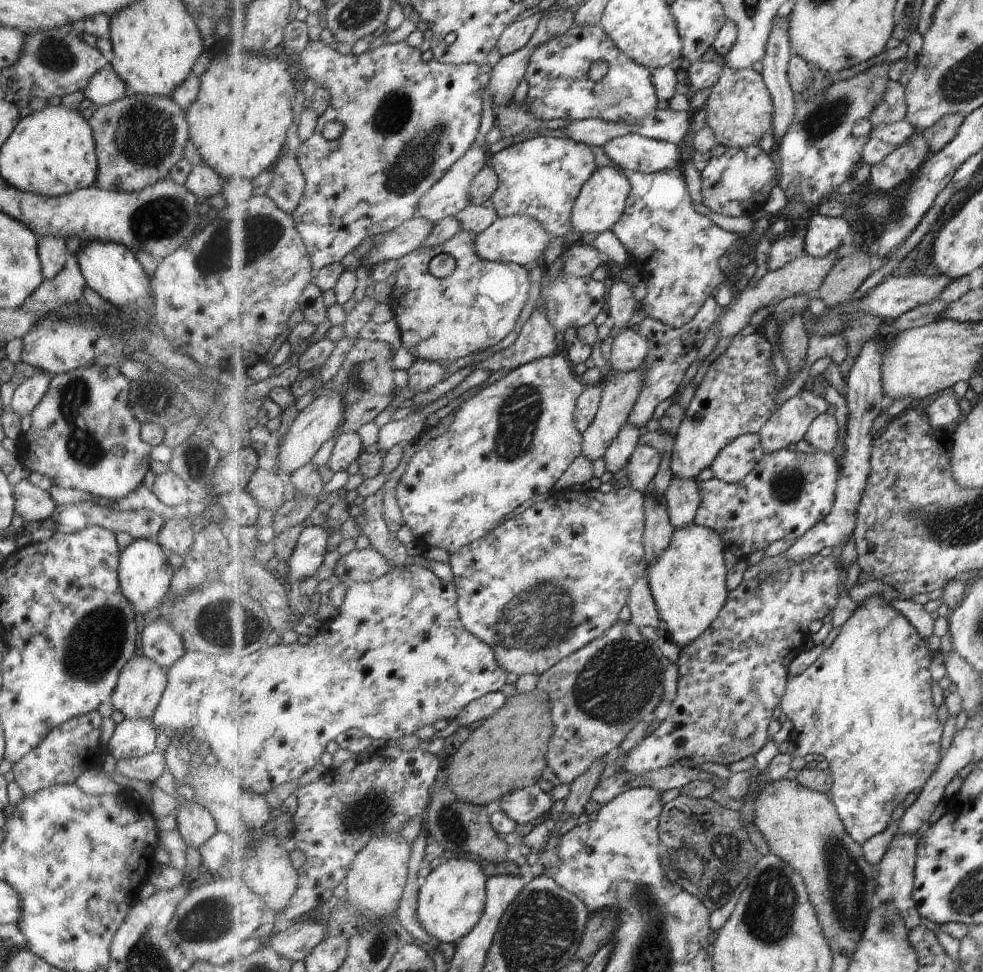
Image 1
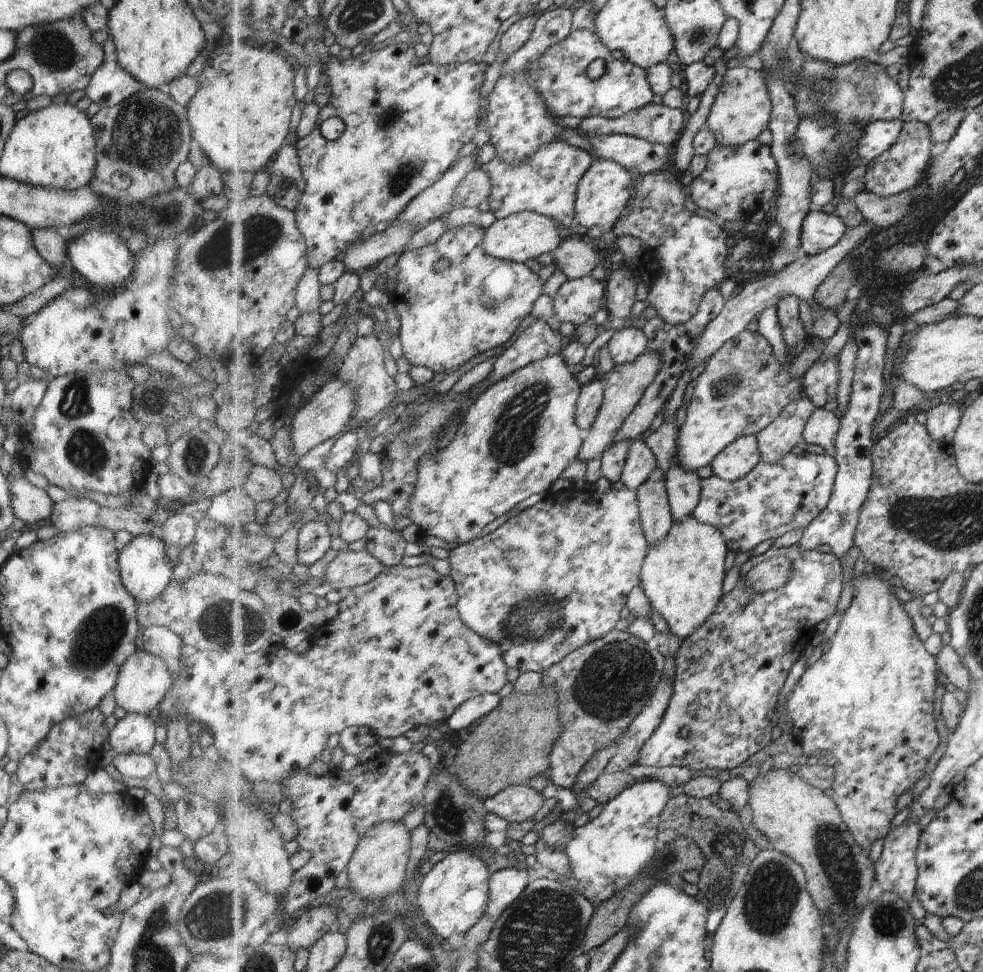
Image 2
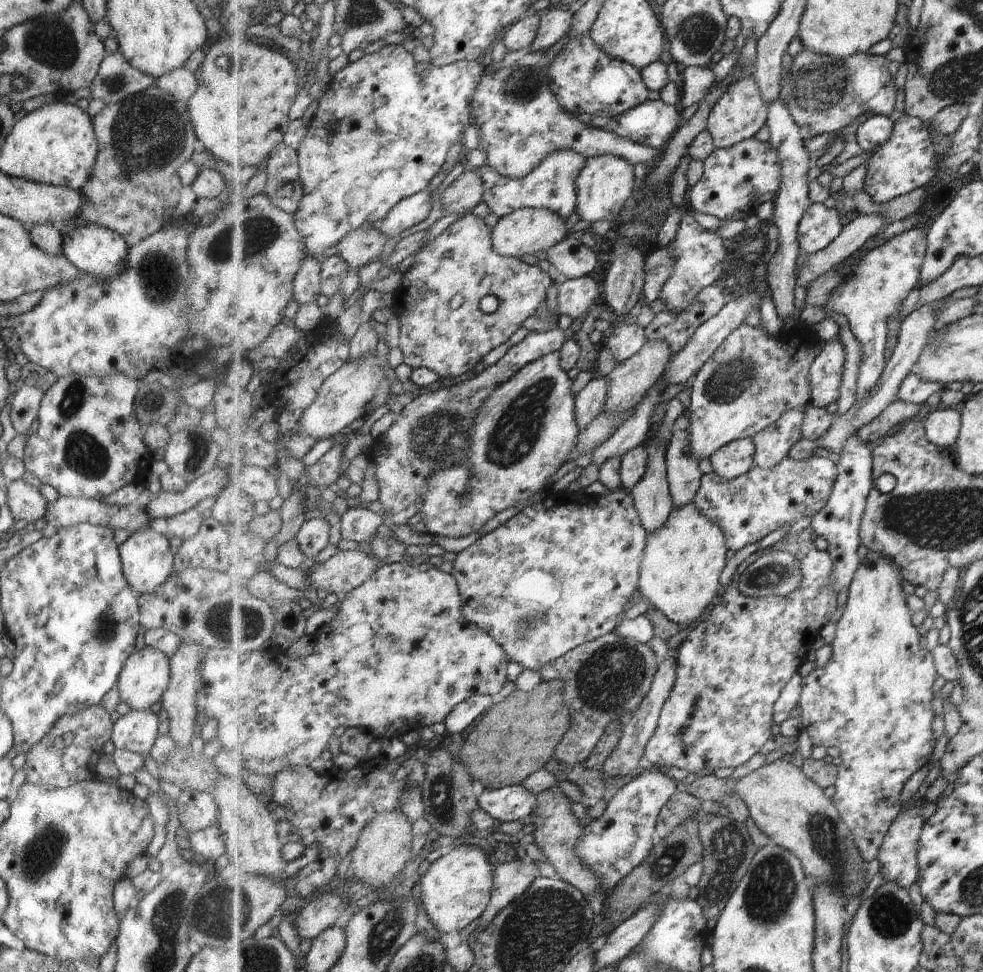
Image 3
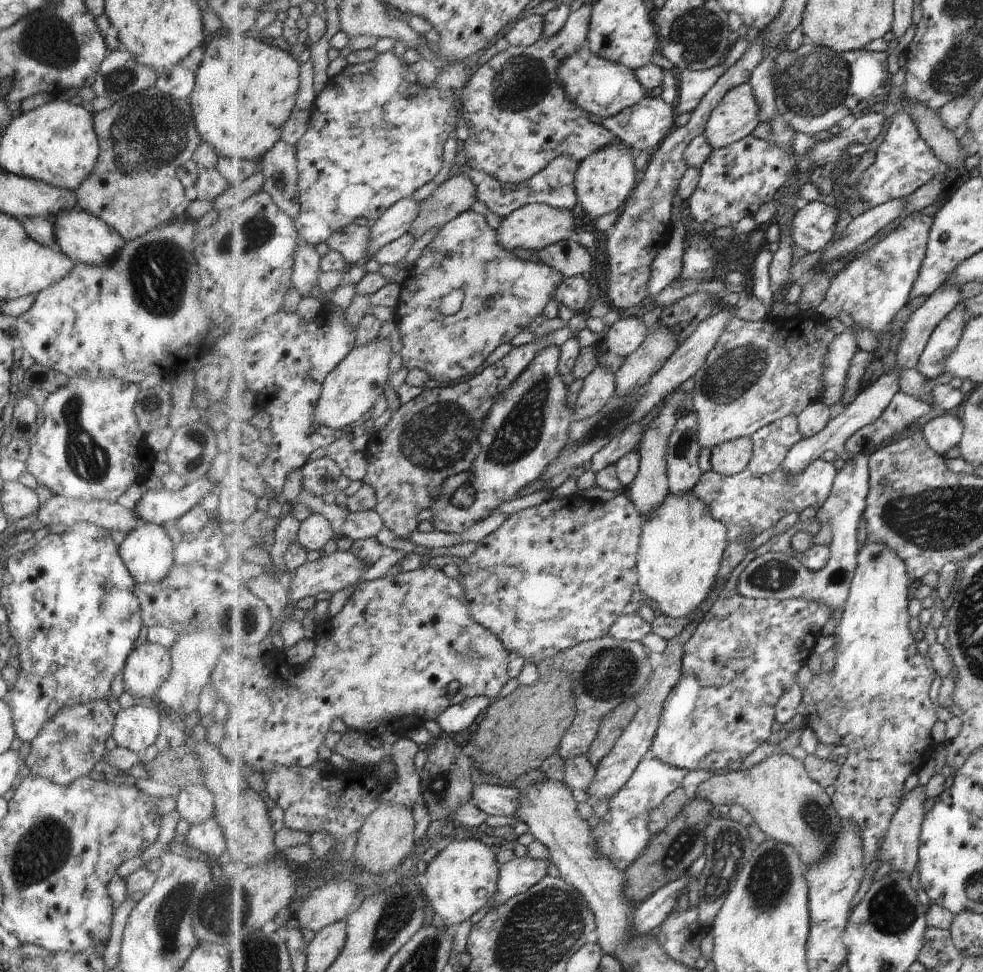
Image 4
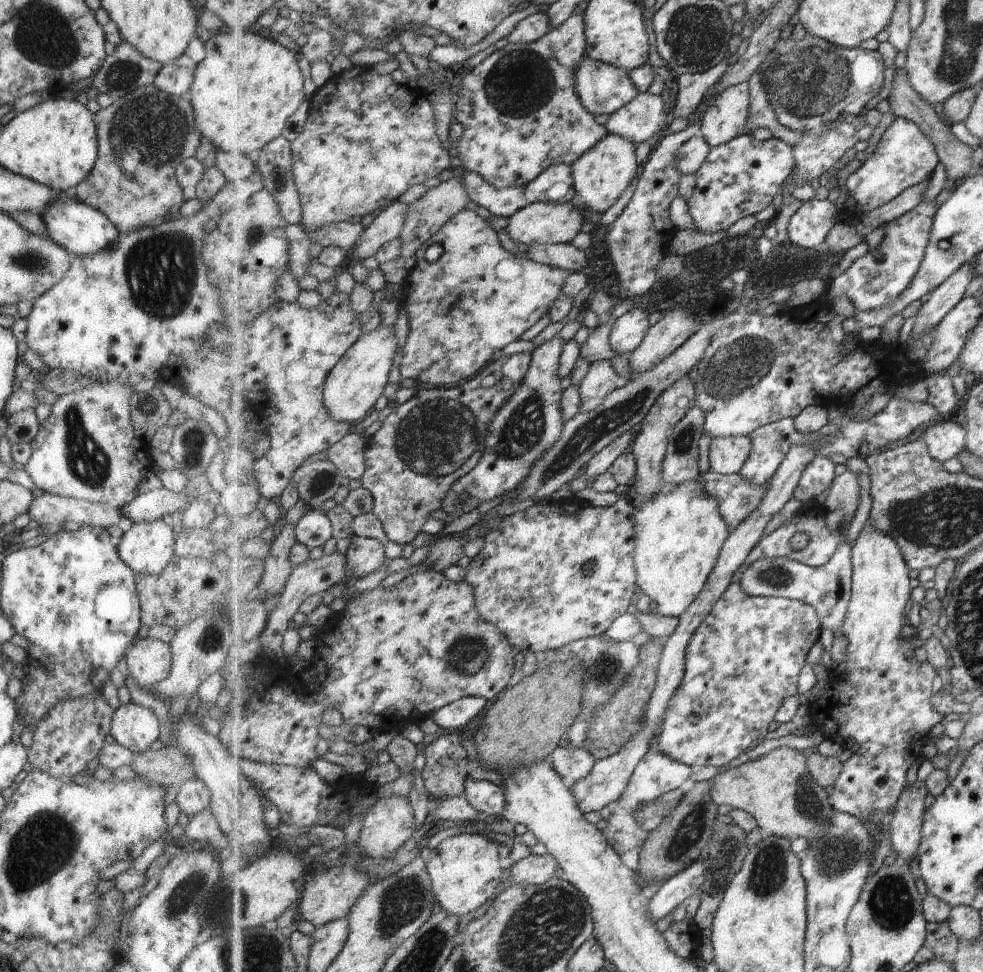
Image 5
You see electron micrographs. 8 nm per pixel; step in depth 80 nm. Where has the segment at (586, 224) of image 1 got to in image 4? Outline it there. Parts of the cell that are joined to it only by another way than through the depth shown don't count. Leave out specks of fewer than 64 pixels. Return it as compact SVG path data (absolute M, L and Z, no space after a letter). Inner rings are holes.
M613 144L597 154L581 161L577 178L575 180L578 192L578 211L589 214L597 220L605 214L615 212L617 208L624 208L627 200L631 198L637 186L637 168L635 168L635 151L623 144Z

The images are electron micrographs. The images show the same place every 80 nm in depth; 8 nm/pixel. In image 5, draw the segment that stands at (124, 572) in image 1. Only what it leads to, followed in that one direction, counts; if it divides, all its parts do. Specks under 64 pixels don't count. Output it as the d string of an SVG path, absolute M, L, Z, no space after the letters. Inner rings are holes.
M163 520L133 523L116 545L119 559L137 576L155 576L174 555L175 532Z

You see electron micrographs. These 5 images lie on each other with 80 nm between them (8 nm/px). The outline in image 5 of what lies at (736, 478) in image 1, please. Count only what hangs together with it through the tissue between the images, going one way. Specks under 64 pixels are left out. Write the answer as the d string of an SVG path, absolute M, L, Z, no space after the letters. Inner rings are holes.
M750 437L714 438L710 445L710 470L723 475L740 473L752 452Z

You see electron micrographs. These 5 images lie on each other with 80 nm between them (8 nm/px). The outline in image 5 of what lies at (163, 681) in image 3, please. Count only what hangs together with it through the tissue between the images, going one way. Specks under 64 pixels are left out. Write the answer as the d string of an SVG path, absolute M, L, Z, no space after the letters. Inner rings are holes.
M146 637L130 645L125 653L125 664L129 678L138 688L149 690L169 675L171 652L167 643Z

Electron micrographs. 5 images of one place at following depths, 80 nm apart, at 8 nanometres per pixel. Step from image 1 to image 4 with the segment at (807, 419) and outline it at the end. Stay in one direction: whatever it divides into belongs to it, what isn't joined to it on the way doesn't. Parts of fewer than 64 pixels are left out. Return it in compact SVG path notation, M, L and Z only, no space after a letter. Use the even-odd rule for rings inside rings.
M791 414L773 422L753 434L754 458L751 458L749 472L755 476L772 474L786 462L795 444L804 438L799 430L799 418Z

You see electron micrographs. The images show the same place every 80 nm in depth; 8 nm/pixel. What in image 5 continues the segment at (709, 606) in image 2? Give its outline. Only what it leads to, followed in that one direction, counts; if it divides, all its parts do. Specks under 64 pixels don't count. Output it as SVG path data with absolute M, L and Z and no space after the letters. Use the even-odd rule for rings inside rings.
M699 479L685 482L683 486L673 486L663 481L663 486L653 498L633 500L638 508L635 514L635 567L638 572L638 586L642 593L656 602L656 614L681 617L698 600L706 589L723 546L730 537L730 528L719 512L719 502L711 498Z

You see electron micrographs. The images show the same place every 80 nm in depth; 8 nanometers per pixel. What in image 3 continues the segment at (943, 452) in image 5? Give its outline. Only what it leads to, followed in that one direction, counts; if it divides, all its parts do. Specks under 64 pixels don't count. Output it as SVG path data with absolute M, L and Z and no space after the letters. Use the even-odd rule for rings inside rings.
M945 407L931 412L923 420L926 427L927 439L943 449L959 441L959 434L962 430L962 412L960 408Z

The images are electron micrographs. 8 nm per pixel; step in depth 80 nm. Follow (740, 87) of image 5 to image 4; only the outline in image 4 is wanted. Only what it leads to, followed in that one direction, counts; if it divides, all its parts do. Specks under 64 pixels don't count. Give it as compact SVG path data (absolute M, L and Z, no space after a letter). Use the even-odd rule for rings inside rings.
M750 83L731 90L708 121L704 136L711 147L725 148L751 136L761 122L759 106Z

